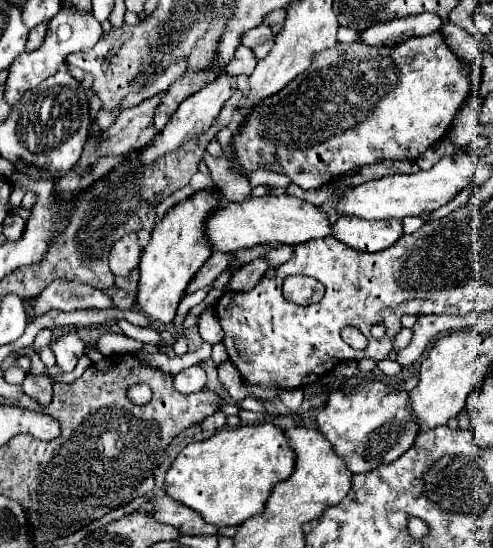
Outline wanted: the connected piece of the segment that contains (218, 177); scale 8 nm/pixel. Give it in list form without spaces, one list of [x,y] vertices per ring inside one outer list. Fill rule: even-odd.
[[[205,153],[205,163],[211,171],[211,179],[213,179],[215,187],[223,193],[223,201],[243,201],[249,197],[251,185],[247,181],[247,177],[241,175],[239,171],[235,171],[225,157],[215,159],[209,153]]]

